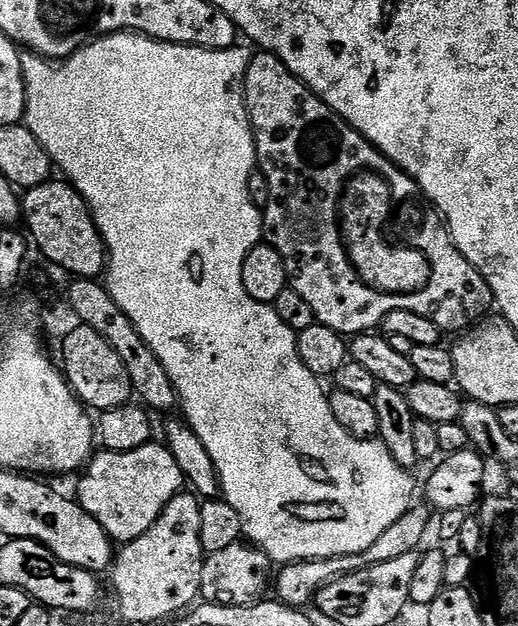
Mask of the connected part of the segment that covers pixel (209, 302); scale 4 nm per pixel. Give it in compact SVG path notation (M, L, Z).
M131 31L114 32L110 36L101 36L91 42L85 43L73 56L68 57L63 62L53 62L45 57L36 55L35 52L25 51L20 57L20 65L22 66L22 74L24 75L23 123L32 131L34 138L38 138L38 142L42 142L46 154L50 154L53 165L59 171L60 168L64 171L63 179L71 184L76 189L78 195L88 203L88 208L92 212L96 228L100 232L101 238L104 239L104 247L106 249L106 277L108 276L106 287L108 293L114 298L114 302L118 302L118 306L126 314L126 318L130 318L130 322L134 322L134 330L138 330L138 334L142 334L142 338L150 346L150 350L154 350L154 354L158 354L158 362L162 362L162 366L166 366L166 374L170 374L170 382L176 390L179 407L181 409L184 407L184 412L182 412L183 419L188 421L188 425L192 427L194 434L198 434L198 438L202 438L202 446L206 446L206 454L210 454L210 462L214 462L216 477L220 479L222 498L230 506L234 506L234 511L238 513L238 518L242 518L242 530L247 539L253 545L256 545L257 548L263 549L270 560L280 566L294 564L298 560L329 560L335 556L357 556L366 550L370 550L371 544L389 526L394 526L394 522L398 522L398 518L402 518L402 514L406 514L409 508L413 507L413 473L402 466L398 466L398 462L394 462L390 450L379 438L359 440L358 438L354 438L346 430L342 430L342 426L338 426L338 421L334 419L334 414L330 414L330 402L328 401L326 388L320 385L323 383L321 383L313 372L306 370L306 366L302 366L302 358L298 358L298 346L296 345L297 332L290 330L290 326L286 326L286 322L282 322L282 318L278 318L273 305L263 304L254 298L250 298L250 294L246 294L246 286L242 286L242 262L246 262L246 254L250 254L250 250L254 250L254 246L261 243L262 240L262 212L258 205L250 198L250 190L248 189L250 174L257 171L258 168L256 163L256 139L252 136L252 121L248 119L248 107L244 101L244 79L246 78L246 70L250 66L254 52L251 47L248 47L249 49L240 47L198 48L190 44L168 44L165 40L153 40L150 36L141 36Z

